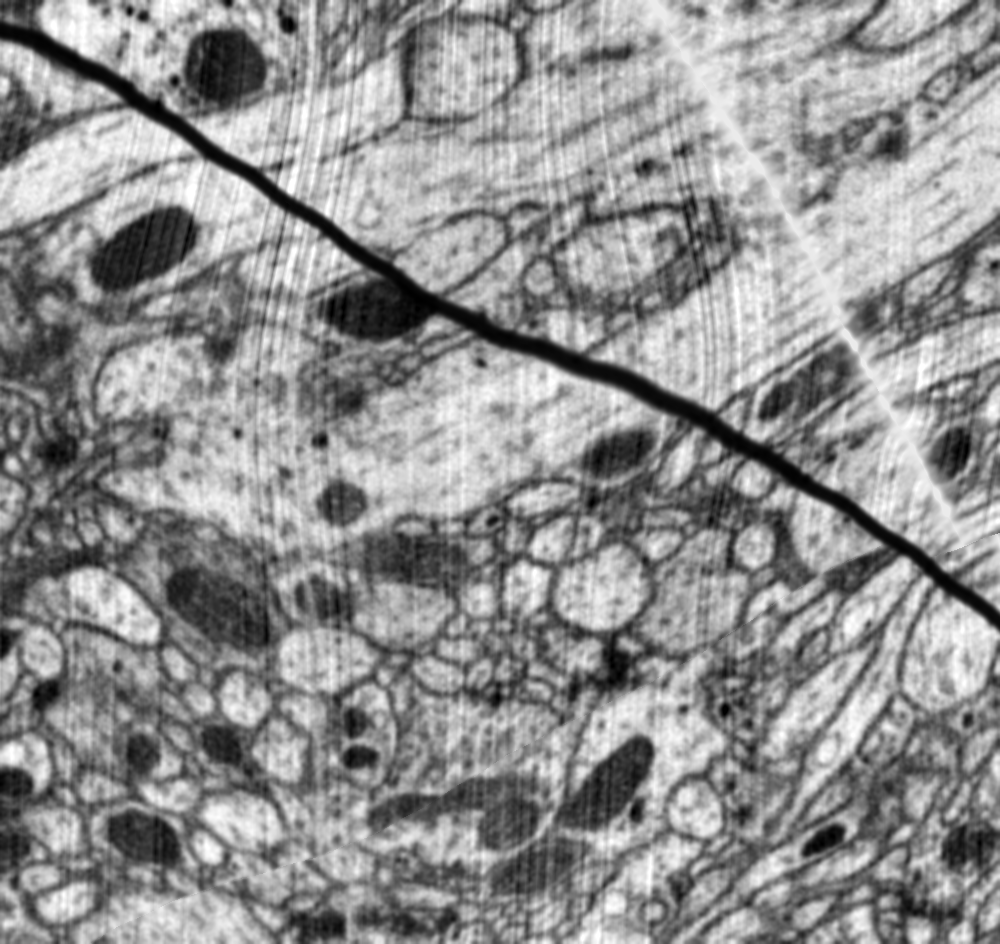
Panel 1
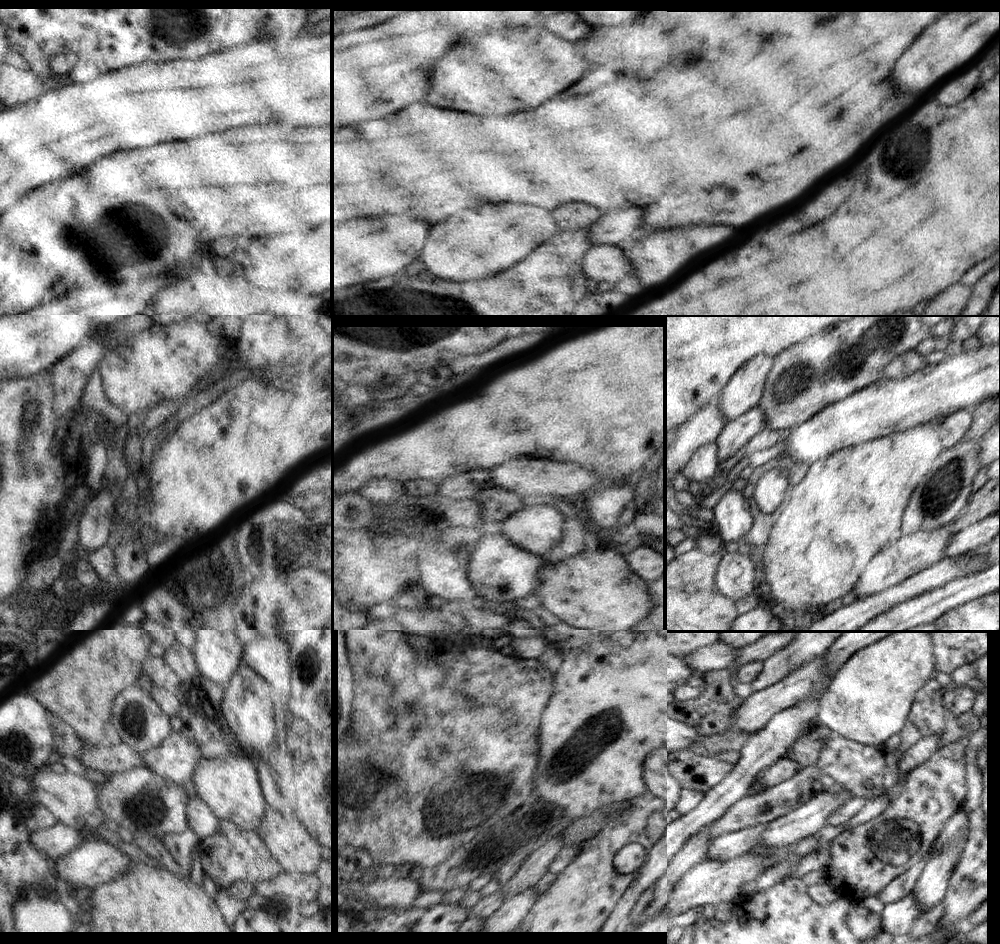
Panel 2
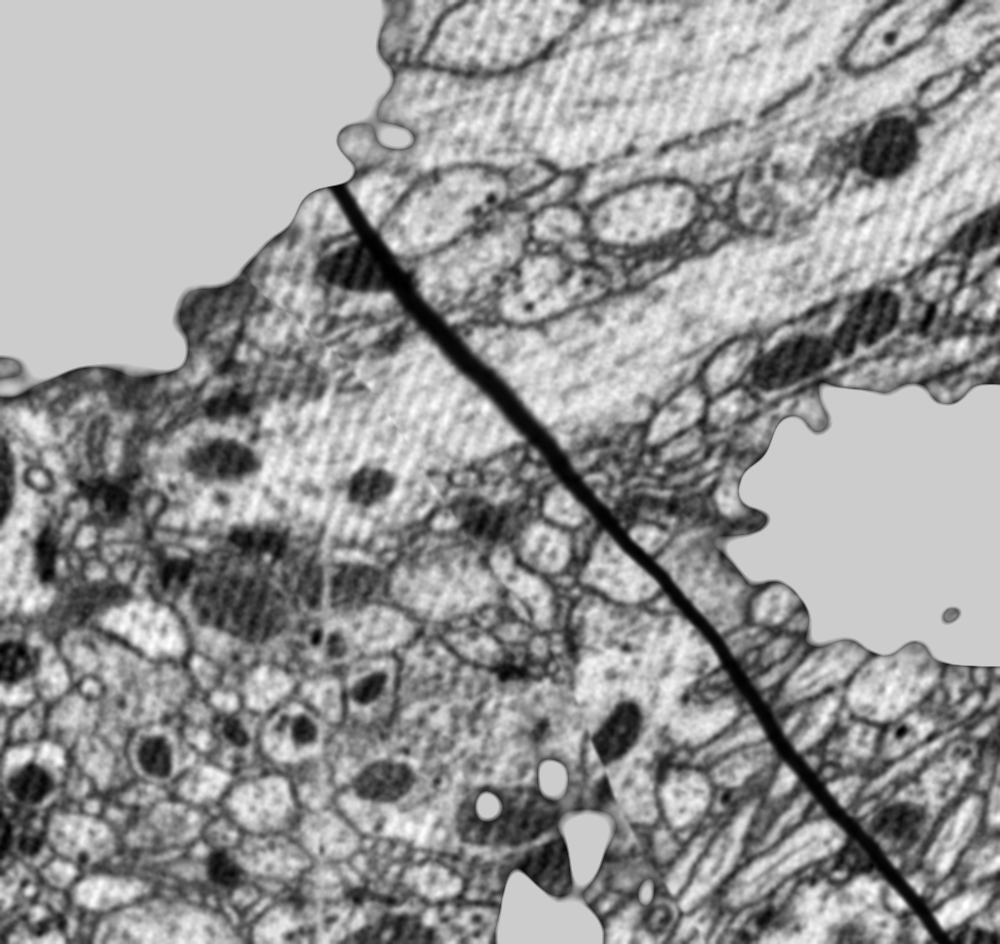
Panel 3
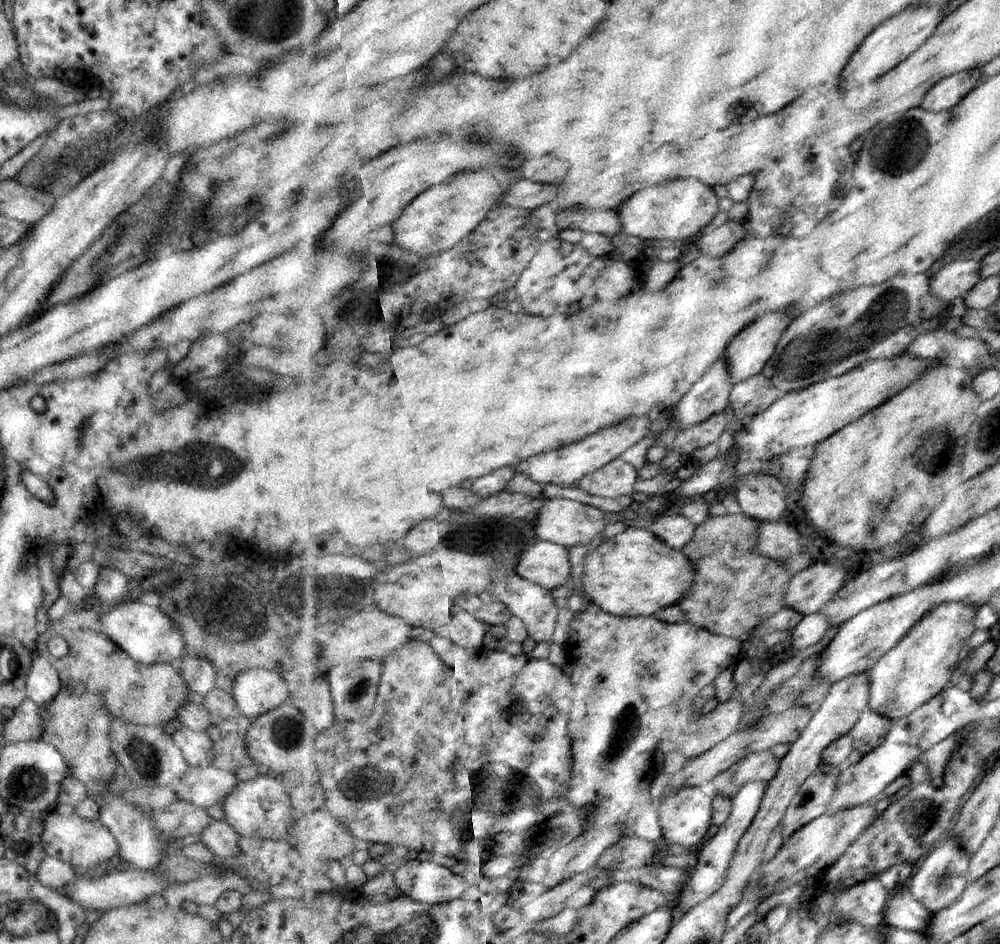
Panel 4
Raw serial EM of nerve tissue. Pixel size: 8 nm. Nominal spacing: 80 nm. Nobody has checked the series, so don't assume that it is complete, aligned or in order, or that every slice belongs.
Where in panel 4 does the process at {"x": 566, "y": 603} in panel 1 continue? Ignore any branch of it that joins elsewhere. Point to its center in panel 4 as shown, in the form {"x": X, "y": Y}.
{"x": 634, "y": 575}

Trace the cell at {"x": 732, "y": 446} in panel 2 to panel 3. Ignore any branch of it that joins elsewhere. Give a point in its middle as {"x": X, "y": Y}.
{"x": 739, "y": 405}

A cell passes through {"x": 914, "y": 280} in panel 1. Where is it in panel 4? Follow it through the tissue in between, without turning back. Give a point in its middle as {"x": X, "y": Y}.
{"x": 958, "y": 279}

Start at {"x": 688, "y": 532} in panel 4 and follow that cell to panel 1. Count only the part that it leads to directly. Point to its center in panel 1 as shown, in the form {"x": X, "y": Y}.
{"x": 659, "y": 545}

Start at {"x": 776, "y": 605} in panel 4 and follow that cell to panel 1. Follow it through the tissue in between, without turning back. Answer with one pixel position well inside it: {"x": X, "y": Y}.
{"x": 696, "y": 600}

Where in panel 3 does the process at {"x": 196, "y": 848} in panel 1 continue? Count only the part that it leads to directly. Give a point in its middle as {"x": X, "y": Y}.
{"x": 222, "y": 835}

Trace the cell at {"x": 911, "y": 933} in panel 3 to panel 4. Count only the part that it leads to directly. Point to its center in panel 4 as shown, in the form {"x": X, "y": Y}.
{"x": 998, "y": 892}

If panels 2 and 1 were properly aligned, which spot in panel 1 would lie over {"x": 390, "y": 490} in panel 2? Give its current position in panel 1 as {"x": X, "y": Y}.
{"x": 427, "y": 535}

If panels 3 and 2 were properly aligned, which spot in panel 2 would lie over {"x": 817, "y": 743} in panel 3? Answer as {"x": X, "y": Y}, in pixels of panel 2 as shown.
{"x": 806, "y": 749}

